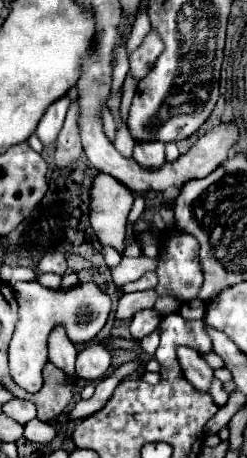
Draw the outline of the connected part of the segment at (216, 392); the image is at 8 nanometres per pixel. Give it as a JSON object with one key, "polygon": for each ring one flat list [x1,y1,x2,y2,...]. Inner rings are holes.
{"polygon":[[214,378,211,382,209,394,219,407,225,405,229,399,229,395,223,390,222,382,216,378]]}

